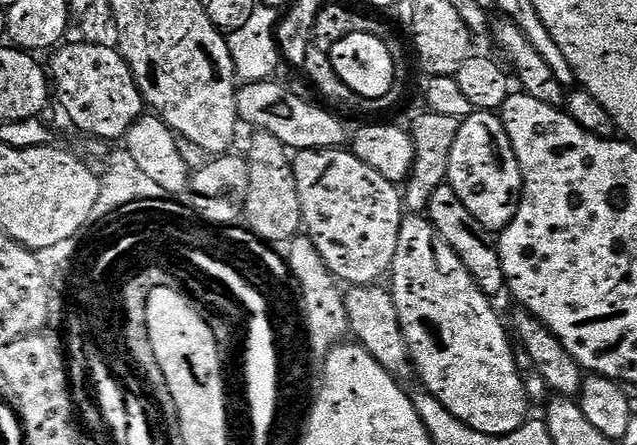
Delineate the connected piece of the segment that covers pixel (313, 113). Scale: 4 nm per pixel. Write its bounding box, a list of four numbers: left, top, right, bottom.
[237,83,349,152]

